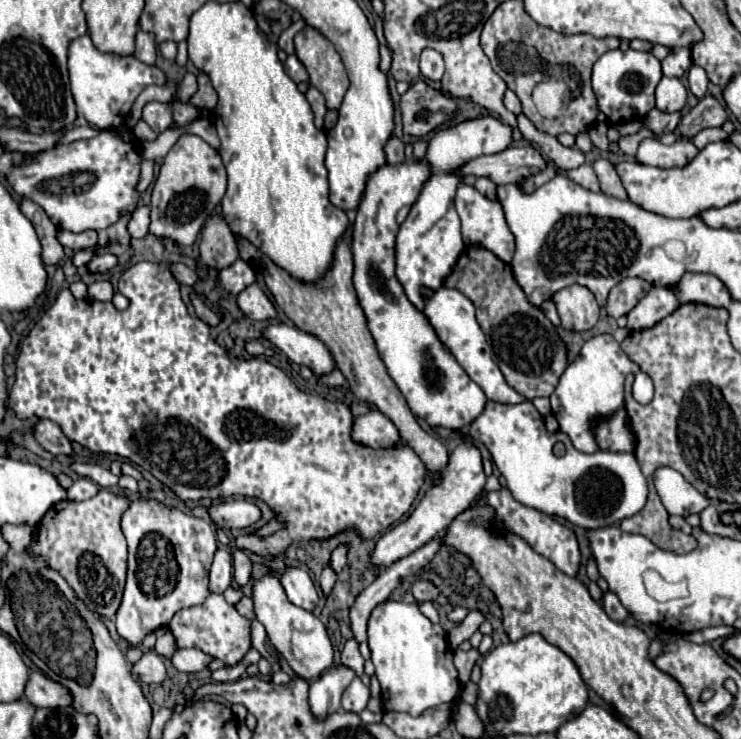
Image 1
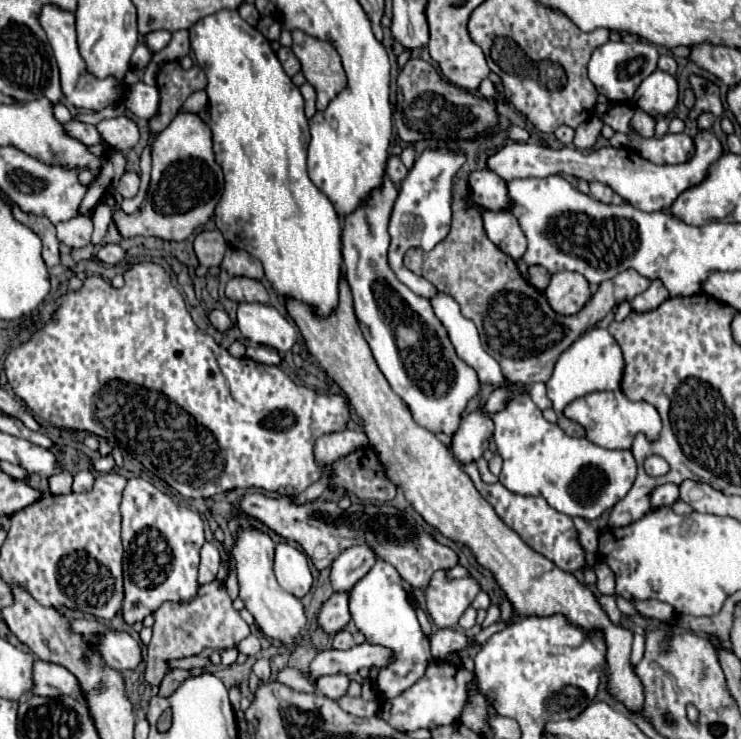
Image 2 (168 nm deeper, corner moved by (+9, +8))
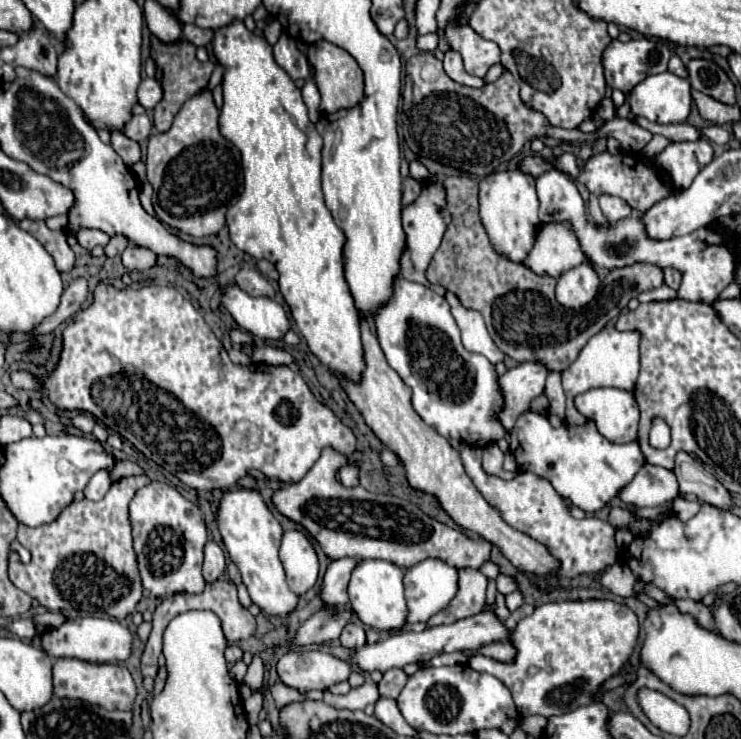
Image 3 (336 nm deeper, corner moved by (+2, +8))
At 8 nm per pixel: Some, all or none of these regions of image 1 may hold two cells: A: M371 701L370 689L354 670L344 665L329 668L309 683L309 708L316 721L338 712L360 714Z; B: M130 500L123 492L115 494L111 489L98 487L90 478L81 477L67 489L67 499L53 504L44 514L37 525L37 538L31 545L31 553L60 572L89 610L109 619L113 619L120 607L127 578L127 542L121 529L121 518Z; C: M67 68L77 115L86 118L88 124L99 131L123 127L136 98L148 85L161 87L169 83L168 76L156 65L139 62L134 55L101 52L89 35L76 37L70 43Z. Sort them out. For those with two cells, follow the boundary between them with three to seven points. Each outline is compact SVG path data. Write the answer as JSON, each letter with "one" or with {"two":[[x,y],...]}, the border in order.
{"A":{"two":[[356,676],[343,690],[340,699],[340,707],[342,709]]},"B":{"two":[[100,488],[87,499],[67,499]]},"C":"one"}

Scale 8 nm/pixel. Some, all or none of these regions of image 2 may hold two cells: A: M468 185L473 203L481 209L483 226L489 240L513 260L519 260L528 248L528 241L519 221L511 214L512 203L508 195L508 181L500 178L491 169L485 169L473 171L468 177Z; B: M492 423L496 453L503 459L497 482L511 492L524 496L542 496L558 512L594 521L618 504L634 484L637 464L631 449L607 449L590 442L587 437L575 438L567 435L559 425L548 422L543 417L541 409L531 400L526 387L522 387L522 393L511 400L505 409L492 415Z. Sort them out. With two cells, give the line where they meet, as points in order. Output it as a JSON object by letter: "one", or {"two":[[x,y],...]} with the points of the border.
{"A":{"two":[[480,207],[482,206],[492,211],[510,211]]},"B":"one"}

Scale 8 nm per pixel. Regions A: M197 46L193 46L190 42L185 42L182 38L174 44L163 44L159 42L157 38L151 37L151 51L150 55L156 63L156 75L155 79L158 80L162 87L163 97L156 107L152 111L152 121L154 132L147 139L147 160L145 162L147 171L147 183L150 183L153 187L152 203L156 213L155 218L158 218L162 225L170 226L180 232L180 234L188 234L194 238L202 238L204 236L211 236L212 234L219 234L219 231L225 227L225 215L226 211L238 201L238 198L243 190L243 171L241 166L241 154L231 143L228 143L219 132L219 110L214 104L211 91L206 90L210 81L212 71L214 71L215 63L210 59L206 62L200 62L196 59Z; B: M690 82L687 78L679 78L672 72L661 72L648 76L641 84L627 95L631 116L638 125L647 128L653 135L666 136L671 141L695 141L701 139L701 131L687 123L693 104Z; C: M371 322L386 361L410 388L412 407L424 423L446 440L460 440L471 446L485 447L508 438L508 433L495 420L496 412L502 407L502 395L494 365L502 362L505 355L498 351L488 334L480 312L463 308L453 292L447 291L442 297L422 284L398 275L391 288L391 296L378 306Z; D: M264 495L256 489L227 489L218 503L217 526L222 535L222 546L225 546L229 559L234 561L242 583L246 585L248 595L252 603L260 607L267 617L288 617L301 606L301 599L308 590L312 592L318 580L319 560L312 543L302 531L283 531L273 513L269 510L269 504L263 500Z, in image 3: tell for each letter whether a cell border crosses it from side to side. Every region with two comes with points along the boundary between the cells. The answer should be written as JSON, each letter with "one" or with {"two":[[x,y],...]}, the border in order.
{"A":{"two":[[205,89],[190,97],[179,108],[173,117],[171,125],[165,131],[154,131]]},"B":{"two":[[634,118],[642,116],[652,122],[663,124],[686,122]]},"C":{"two":[[445,297],[451,315],[459,330],[461,343],[469,351],[483,355],[493,365]]},"D":{"two":[[284,531],[278,548],[278,556],[287,585],[301,598]]}}

